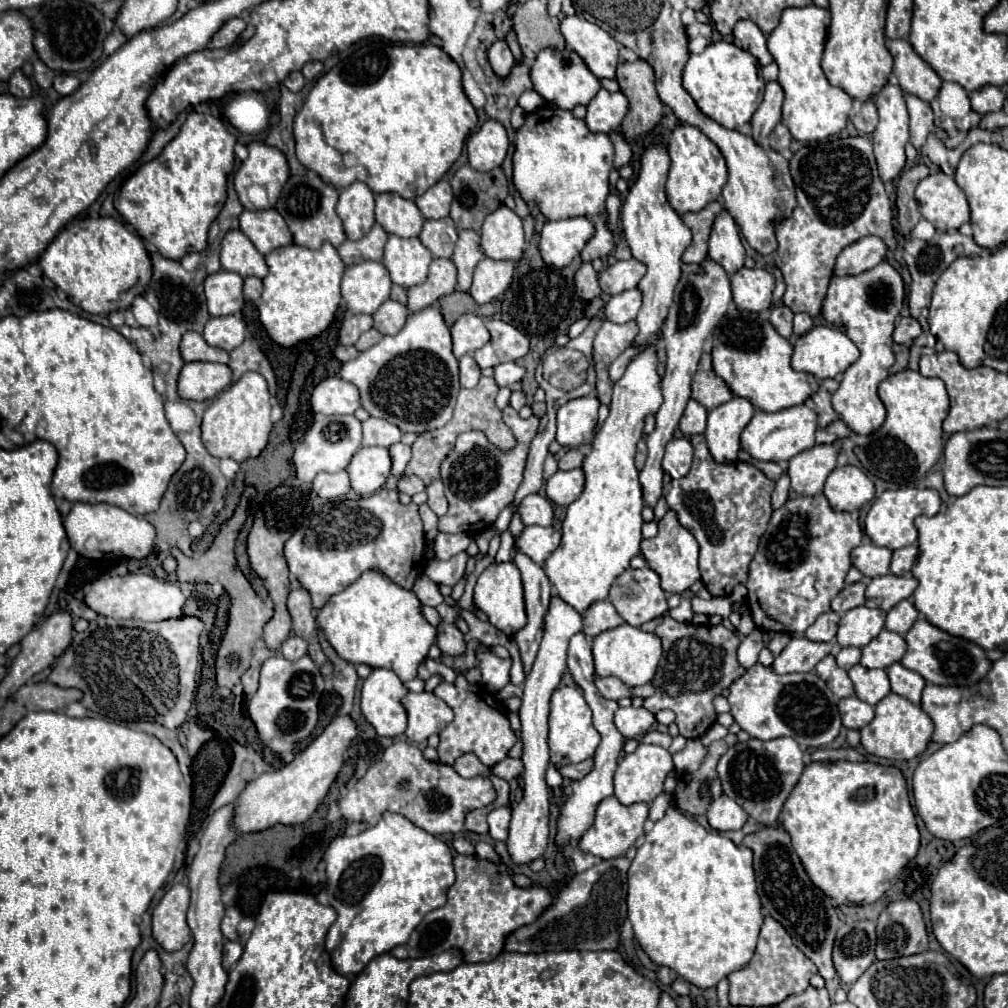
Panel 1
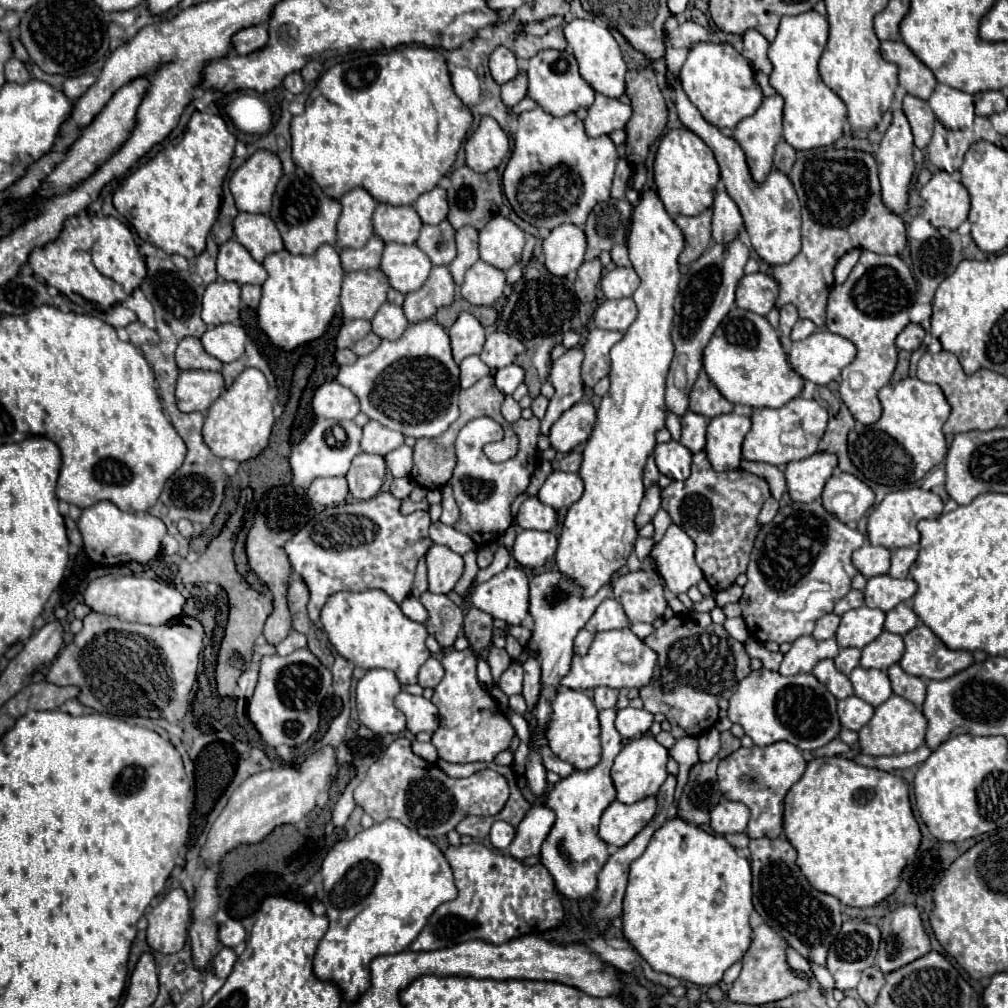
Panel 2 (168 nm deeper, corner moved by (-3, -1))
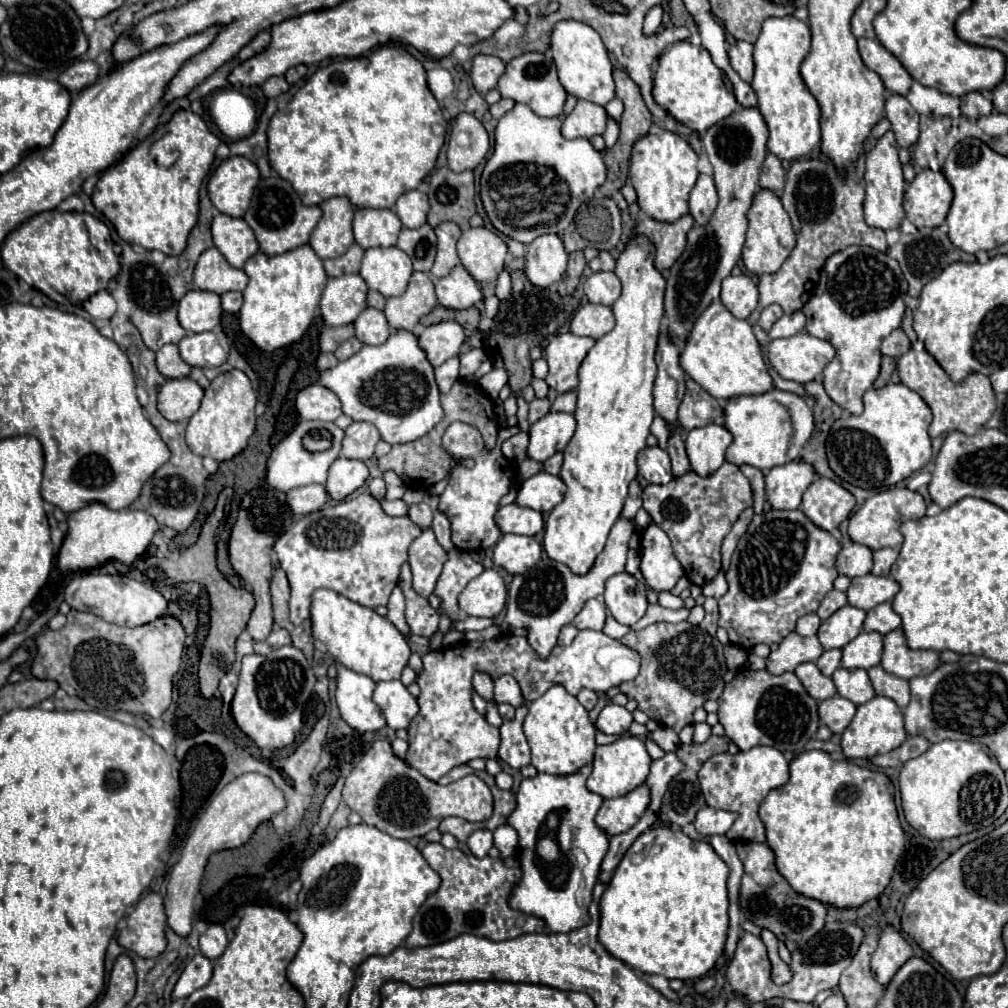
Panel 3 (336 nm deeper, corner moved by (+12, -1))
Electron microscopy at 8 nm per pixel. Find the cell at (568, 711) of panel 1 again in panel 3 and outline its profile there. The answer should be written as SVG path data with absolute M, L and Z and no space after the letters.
M552 686L546 694L528 704L528 714L522 722L522 730L532 752L532 766L538 772L574 774L592 762L596 750L596 728L588 718L588 710L562 686Z

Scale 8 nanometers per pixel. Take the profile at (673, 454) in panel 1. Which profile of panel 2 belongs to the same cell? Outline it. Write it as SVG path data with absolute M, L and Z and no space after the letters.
M667 442L655 446L655 462L661 474L671 480L687 480L691 472L691 450L687 450L681 442Z

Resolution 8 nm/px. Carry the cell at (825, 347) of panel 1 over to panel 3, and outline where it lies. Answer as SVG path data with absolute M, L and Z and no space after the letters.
M808 332L772 340L768 346L768 360L772 368L784 380L794 380L800 384L812 382L832 358L834 346L826 340L810 336Z

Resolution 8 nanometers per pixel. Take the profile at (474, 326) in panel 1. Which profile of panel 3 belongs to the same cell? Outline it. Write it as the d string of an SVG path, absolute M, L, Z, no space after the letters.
M454 320L426 326L424 332L418 336L418 346L426 352L426 358L434 368L446 362L448 358L458 356L464 342L464 328Z

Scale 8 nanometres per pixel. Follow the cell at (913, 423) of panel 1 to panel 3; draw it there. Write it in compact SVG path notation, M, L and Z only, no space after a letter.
M886 384L880 390L870 388L864 394L864 412L860 416L838 418L826 440L826 456L832 472L858 488L888 488L924 468L932 458L928 426L932 412L928 404L904 384Z

